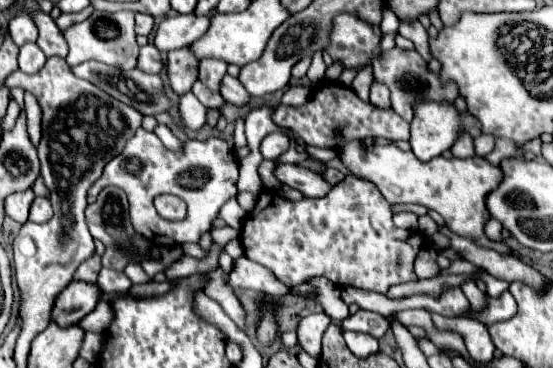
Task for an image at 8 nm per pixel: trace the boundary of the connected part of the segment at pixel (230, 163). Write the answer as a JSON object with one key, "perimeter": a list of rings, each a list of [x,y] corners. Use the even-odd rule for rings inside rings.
{"perimeter":[[[143,128],[125,144],[123,152],[115,156],[103,170],[103,176],[91,186],[87,200],[95,202],[105,186],[119,186],[131,206],[131,222],[139,236],[151,246],[179,246],[185,242],[197,242],[199,236],[211,230],[211,222],[217,218],[219,208],[237,194],[239,158],[225,140],[187,140],[181,150],[167,150],[161,140]],[[157,194],[177,194],[187,204],[187,218],[181,222],[165,220],[157,214],[153,198]]]}

